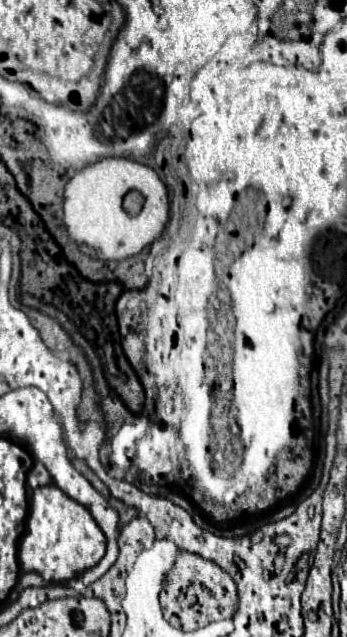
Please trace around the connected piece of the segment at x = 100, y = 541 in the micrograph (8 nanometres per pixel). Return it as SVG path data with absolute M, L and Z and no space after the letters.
M56 485L32 491L28 505L28 529L20 541L18 557L22 571L38 573L46 583L64 583L94 567L106 551L106 537L86 507L72 501Z

